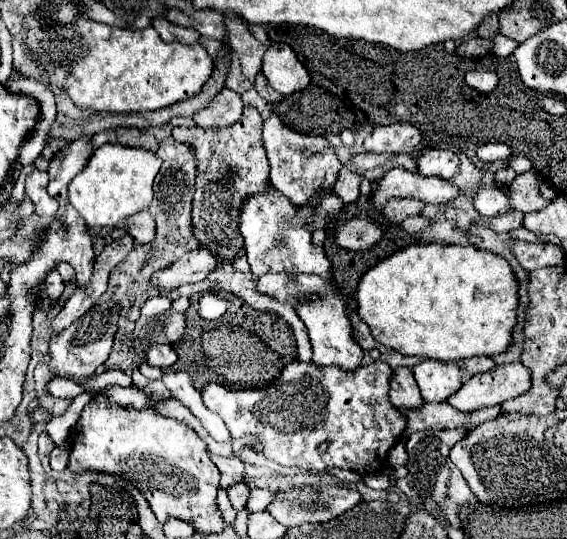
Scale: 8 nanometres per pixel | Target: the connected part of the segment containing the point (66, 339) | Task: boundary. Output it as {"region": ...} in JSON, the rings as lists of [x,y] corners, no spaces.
{"region":[[[97,302],[91,306],[89,314],[83,314],[69,330],[63,330],[53,342],[49,344],[49,370],[53,376],[61,378],[87,378],[91,376],[109,356],[111,346],[113,346],[113,334],[117,330],[117,320],[119,320],[119,306],[115,302]]]}

